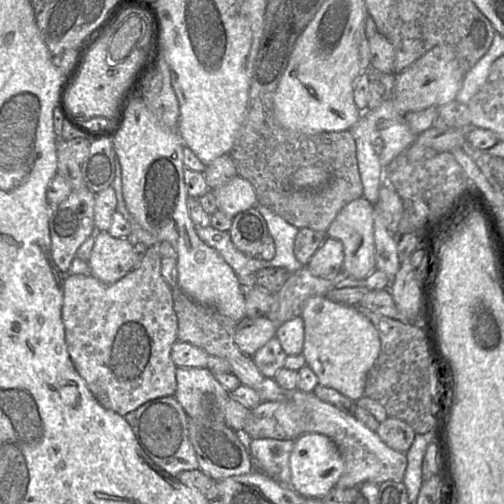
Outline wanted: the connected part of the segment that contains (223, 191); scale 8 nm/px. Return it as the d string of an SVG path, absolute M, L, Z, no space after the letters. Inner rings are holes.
M238 175L213 192L217 209L231 218L250 208L254 208L258 203L257 194L252 184Z

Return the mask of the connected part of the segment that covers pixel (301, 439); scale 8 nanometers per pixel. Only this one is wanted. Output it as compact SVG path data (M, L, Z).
M305 433L294 440L289 458L290 487L306 499L321 500L337 484L344 462L335 443L325 435Z

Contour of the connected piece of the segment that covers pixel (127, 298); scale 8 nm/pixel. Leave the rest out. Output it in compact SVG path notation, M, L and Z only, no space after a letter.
M158 244L148 247L141 265L132 269L123 278L113 284L104 284L92 274L65 275L62 306L62 321L65 329L65 339L68 353L72 363L85 381L88 389L96 400L106 409L124 417L126 414L138 409L143 404L162 397L174 396L176 391L176 366L171 359L171 349L177 340L177 316L173 308L172 287L167 284L161 274L161 260Z

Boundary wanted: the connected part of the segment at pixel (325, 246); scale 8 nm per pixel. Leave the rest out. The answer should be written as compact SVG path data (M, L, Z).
M326 237L321 246L310 258L307 268L320 278L333 278L341 270L344 260L343 245L339 240Z

